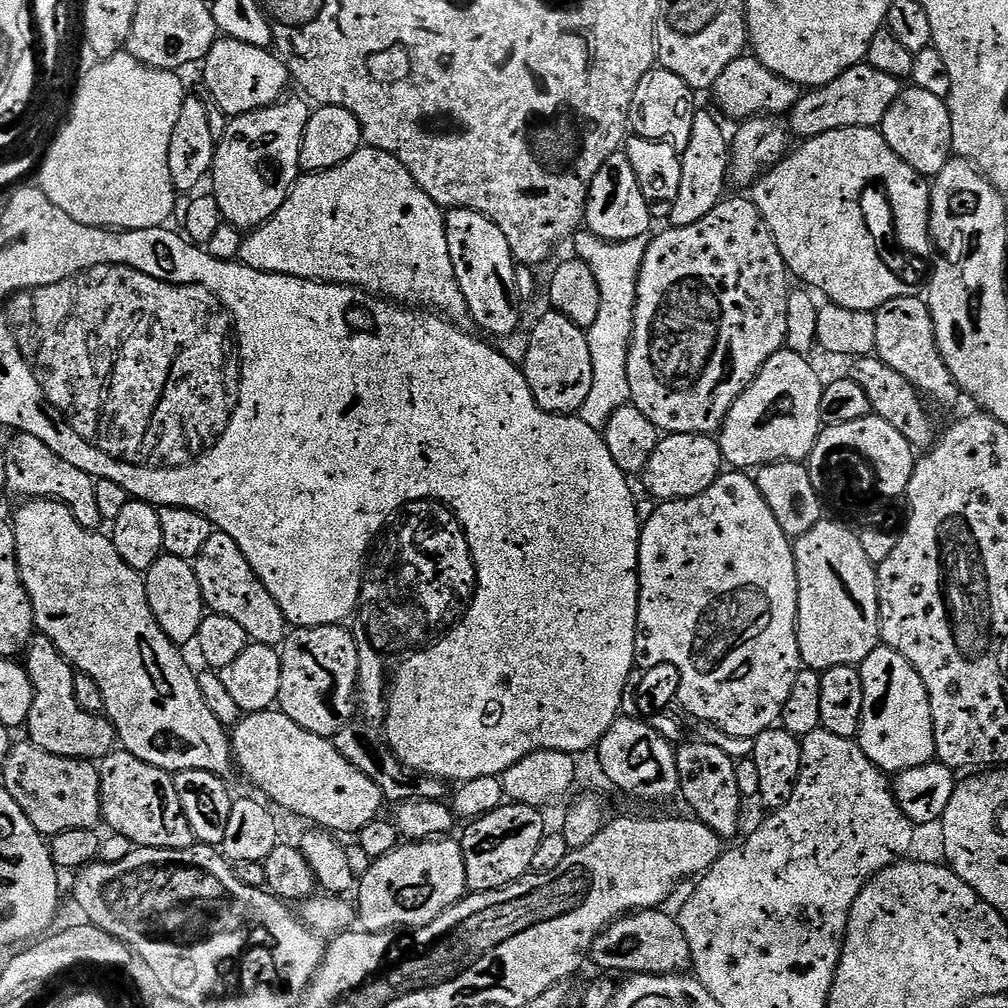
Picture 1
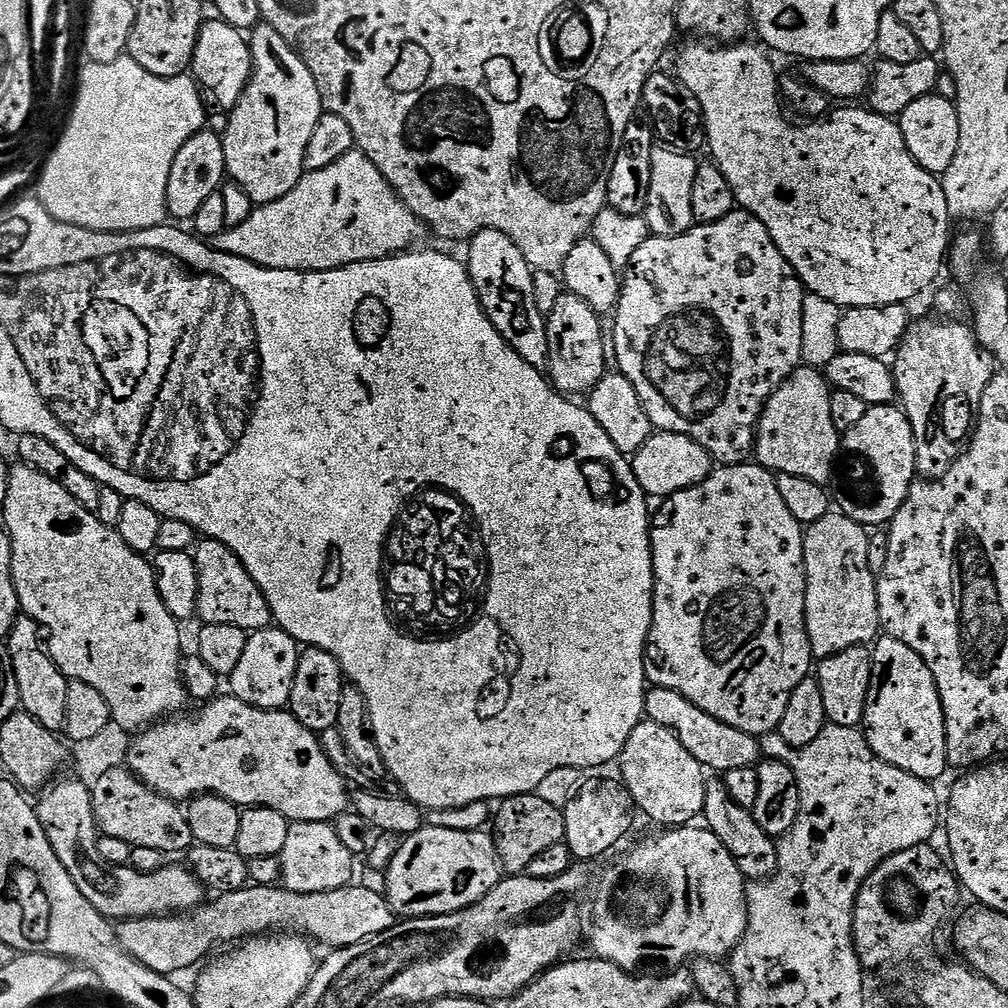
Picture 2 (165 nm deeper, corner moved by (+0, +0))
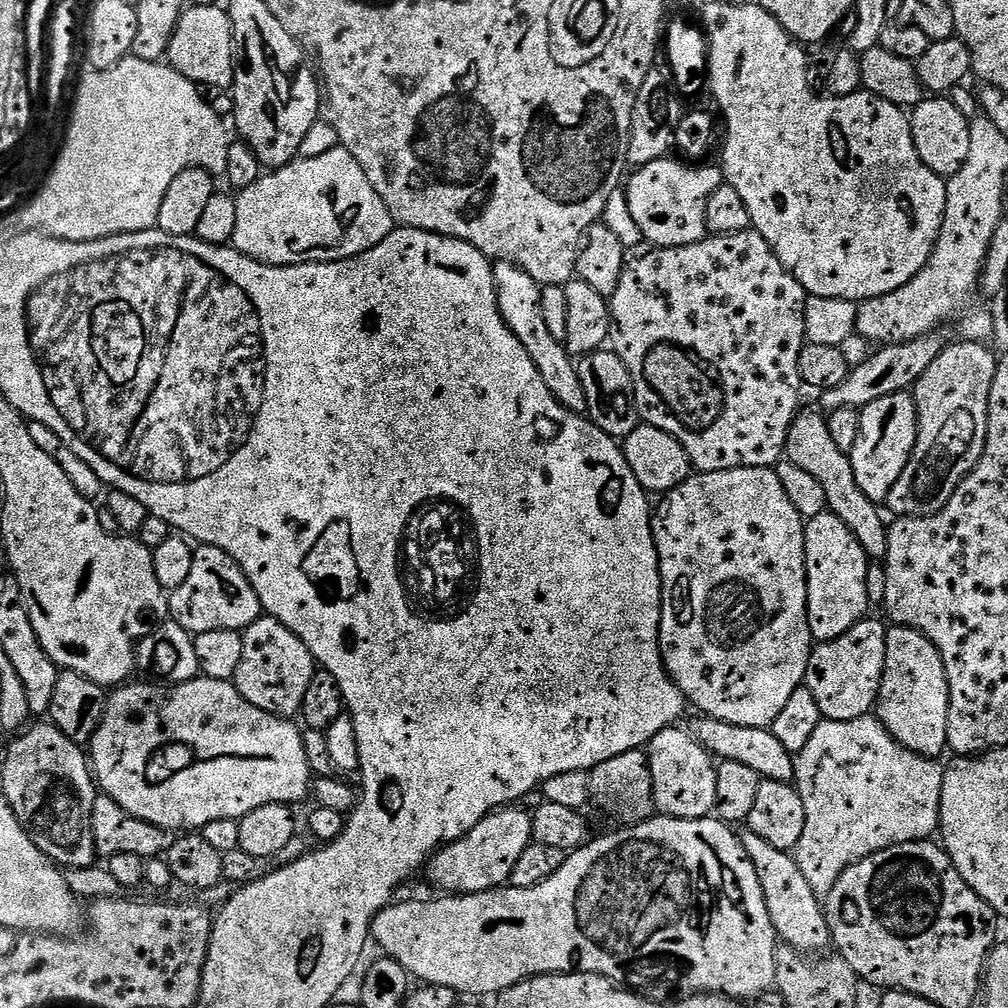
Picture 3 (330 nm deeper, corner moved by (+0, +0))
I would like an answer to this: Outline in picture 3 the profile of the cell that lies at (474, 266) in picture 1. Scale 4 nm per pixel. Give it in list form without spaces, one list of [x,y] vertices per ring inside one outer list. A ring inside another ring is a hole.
[[[510,260],[499,261],[493,267],[492,273],[498,294],[498,310],[506,322],[506,326],[514,334],[514,338],[518,338],[518,342],[522,342],[522,346],[526,346],[526,354],[530,354],[534,366],[538,366],[538,374],[542,374],[542,382],[546,382],[546,386],[552,391],[554,398],[558,398],[558,402],[564,408],[569,408],[577,414],[587,413],[586,390],[582,390],[577,361],[570,355],[563,343],[558,338],[554,338],[554,334],[550,334],[550,330],[546,327],[542,314],[542,294],[540,293],[542,285],[534,278],[530,278],[530,274],[526,274],[526,270],[522,270]]]

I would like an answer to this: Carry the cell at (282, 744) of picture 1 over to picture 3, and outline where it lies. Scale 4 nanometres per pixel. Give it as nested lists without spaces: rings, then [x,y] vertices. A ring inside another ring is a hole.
[[[197,678],[185,684],[171,686],[161,686],[156,682],[132,683],[128,682],[117,687],[109,695],[108,709],[90,745],[90,767],[99,791],[105,796],[114,798],[114,802],[118,802],[118,806],[122,806],[122,810],[126,810],[134,818],[145,820],[159,828],[167,828],[173,834],[188,834],[193,830],[203,830],[210,822],[218,822],[219,820],[239,822],[246,814],[250,814],[250,810],[258,810],[258,806],[266,806],[267,804],[296,806],[299,800],[309,799],[314,777],[310,770],[310,762],[306,762],[303,731],[299,727],[296,729],[292,725],[291,719],[275,716],[266,710],[258,710],[258,706],[254,706],[250,702],[246,702],[246,698],[242,698],[235,683],[227,680]]]

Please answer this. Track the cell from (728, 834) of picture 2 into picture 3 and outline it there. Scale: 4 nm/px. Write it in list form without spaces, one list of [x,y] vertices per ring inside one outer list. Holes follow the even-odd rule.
[[[746,826],[739,829],[738,835],[750,862],[754,862],[754,870],[758,870],[758,882],[762,882],[766,906],[770,910],[777,937],[785,945],[804,954],[820,952],[824,947],[829,947],[832,935],[824,917],[821,897],[817,896],[810,882],[806,882],[806,874],[802,874],[795,855],[778,850],[778,846],[770,846],[770,842],[758,838],[758,834],[754,834]]]

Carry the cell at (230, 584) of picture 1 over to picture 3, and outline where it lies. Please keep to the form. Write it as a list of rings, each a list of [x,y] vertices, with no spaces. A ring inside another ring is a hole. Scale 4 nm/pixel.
[[[202,544],[193,551],[192,557],[194,566],[190,566],[186,582],[168,596],[168,610],[174,623],[188,632],[199,634],[210,630],[240,632],[260,619],[262,609],[258,594],[254,594],[254,586],[250,586],[246,574],[226,550]]]

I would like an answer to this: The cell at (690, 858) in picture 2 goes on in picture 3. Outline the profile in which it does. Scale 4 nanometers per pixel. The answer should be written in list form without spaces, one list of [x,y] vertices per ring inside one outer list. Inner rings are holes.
[[[653,815],[651,819],[621,827],[621,832],[609,836],[589,839],[588,843],[574,852],[567,853],[564,864],[550,878],[538,882],[538,886],[514,888],[503,886],[480,893],[464,895],[440,894],[437,900],[404,900],[393,902],[372,919],[370,933],[374,944],[381,948],[383,955],[397,960],[408,972],[409,977],[434,986],[450,986],[458,994],[469,992],[472,996],[495,998],[507,988],[521,984],[535,976],[558,976],[565,972],[589,972],[604,976],[617,986],[647,996],[650,1000],[667,1002],[681,996],[693,996],[699,992],[721,992],[735,1000],[751,1001],[769,991],[776,982],[776,953],[778,937],[770,910],[766,906],[766,894],[762,882],[758,882],[758,870],[746,854],[739,835],[719,818],[703,820],[679,820],[673,816]]]

